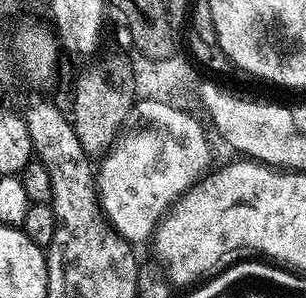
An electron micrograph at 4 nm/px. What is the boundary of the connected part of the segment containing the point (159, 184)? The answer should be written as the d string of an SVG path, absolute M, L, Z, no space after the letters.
M147 99L145 101L134 101L133 107L129 109L129 115L124 124L121 125L121 133L118 134L117 139L113 141L112 146L105 151L103 157L100 159L99 165L95 170L95 187L97 189L97 201L99 203L100 213L103 215L104 221L109 224L112 229L116 230L122 238L125 238L130 244L138 244L137 242L145 242L154 237L155 231L161 225L162 218L172 210L173 206L193 186L196 186L202 178L205 177L209 166L209 138L205 135L205 130L188 114L185 110L180 110L177 106L172 106L169 100L155 100Z

